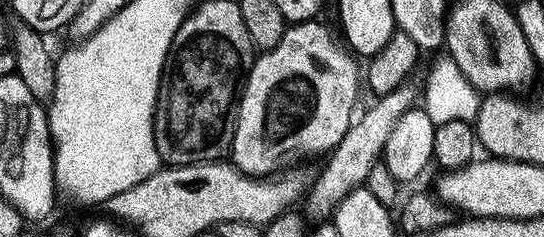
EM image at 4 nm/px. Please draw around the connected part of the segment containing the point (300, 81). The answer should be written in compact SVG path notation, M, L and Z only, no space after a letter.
M320 20L298 22L289 25L285 29L282 40L278 40L278 44L273 50L263 51L253 61L252 69L248 72L248 81L244 84L244 92L240 95L240 104L236 115L236 131L232 137L232 148L230 151L232 165L237 166L244 174L271 176L285 168L291 167L293 164L299 163L296 162L299 158L308 158L311 154L323 153L322 155L325 155L327 152L333 151L339 142L343 140L343 137L346 136L348 127L354 122L352 109L356 106L356 93L359 92L360 86L362 90L362 66L354 57L352 51L348 49L347 45L337 35L336 38L320 23Z

